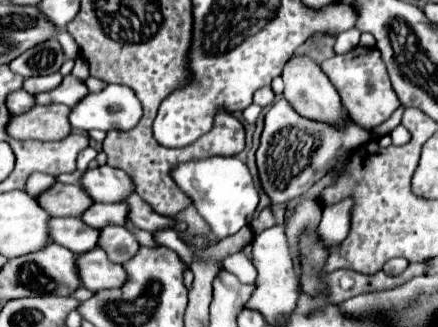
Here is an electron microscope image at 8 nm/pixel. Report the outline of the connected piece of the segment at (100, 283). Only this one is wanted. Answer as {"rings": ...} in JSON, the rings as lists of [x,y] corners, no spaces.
{"rings":[[[93,248],[93,252],[81,254],[77,260],[77,268],[81,272],[83,286],[91,292],[121,288],[127,282],[125,268],[121,264],[111,262],[101,248]]]}

